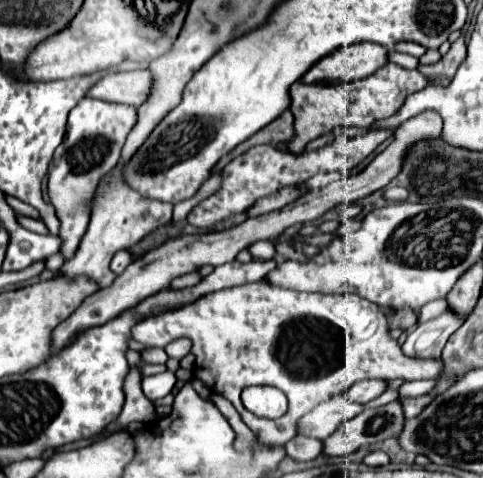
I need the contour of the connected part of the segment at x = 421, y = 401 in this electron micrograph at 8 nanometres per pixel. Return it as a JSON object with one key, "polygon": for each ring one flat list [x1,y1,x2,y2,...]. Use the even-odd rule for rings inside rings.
{"polygon":[[416,396,416,398,400,398,400,402,402,402,402,406,404,406,404,416,406,418,414,418,414,416,418,416,428,404,430,404,430,400,432,400,432,396]]}

